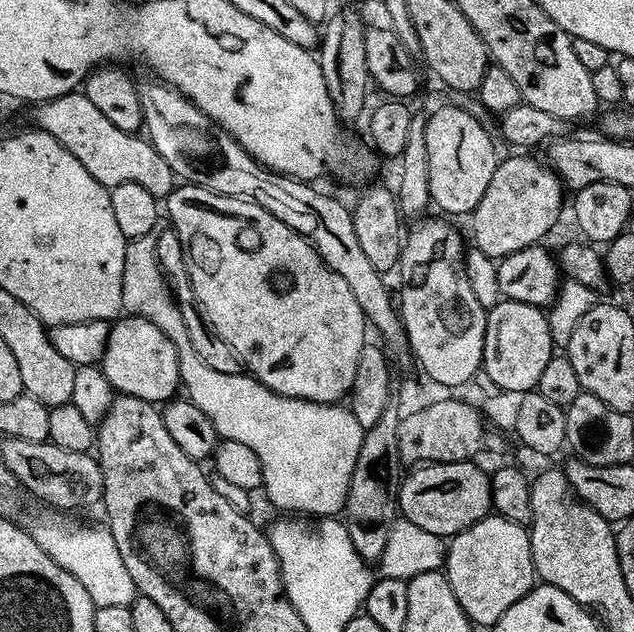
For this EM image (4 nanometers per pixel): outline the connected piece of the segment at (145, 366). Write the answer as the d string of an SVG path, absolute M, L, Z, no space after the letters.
M138 316L120 317L112 325L101 367L115 392L137 396L146 402L166 403L176 397L181 386L177 348L173 348L161 328Z

